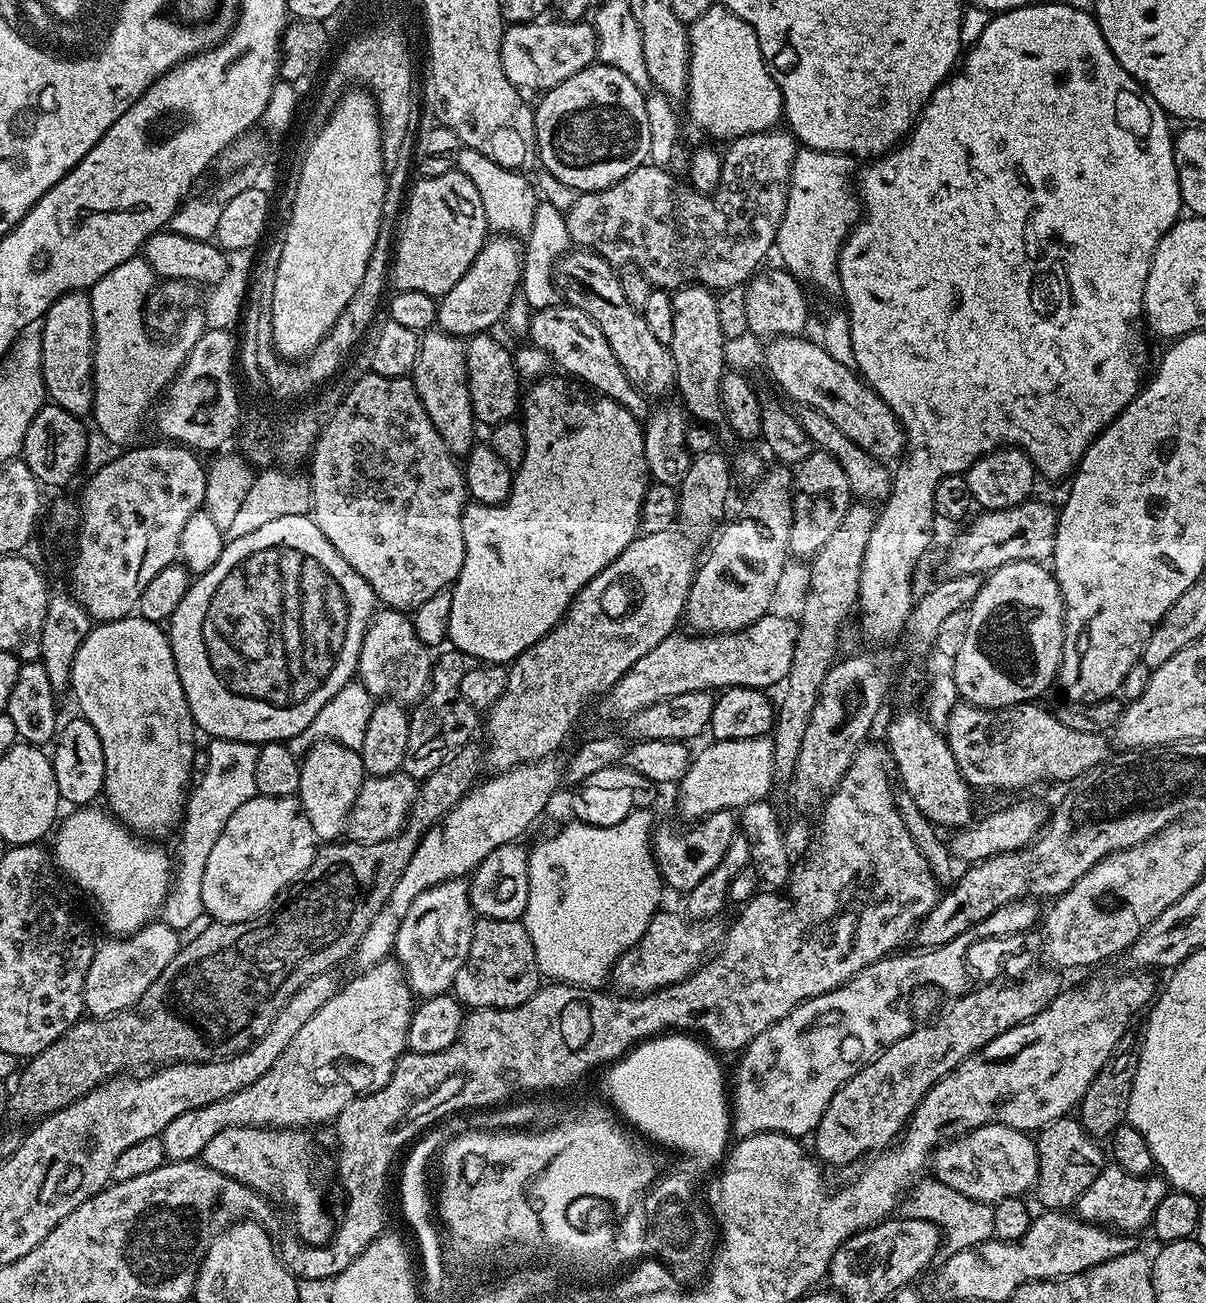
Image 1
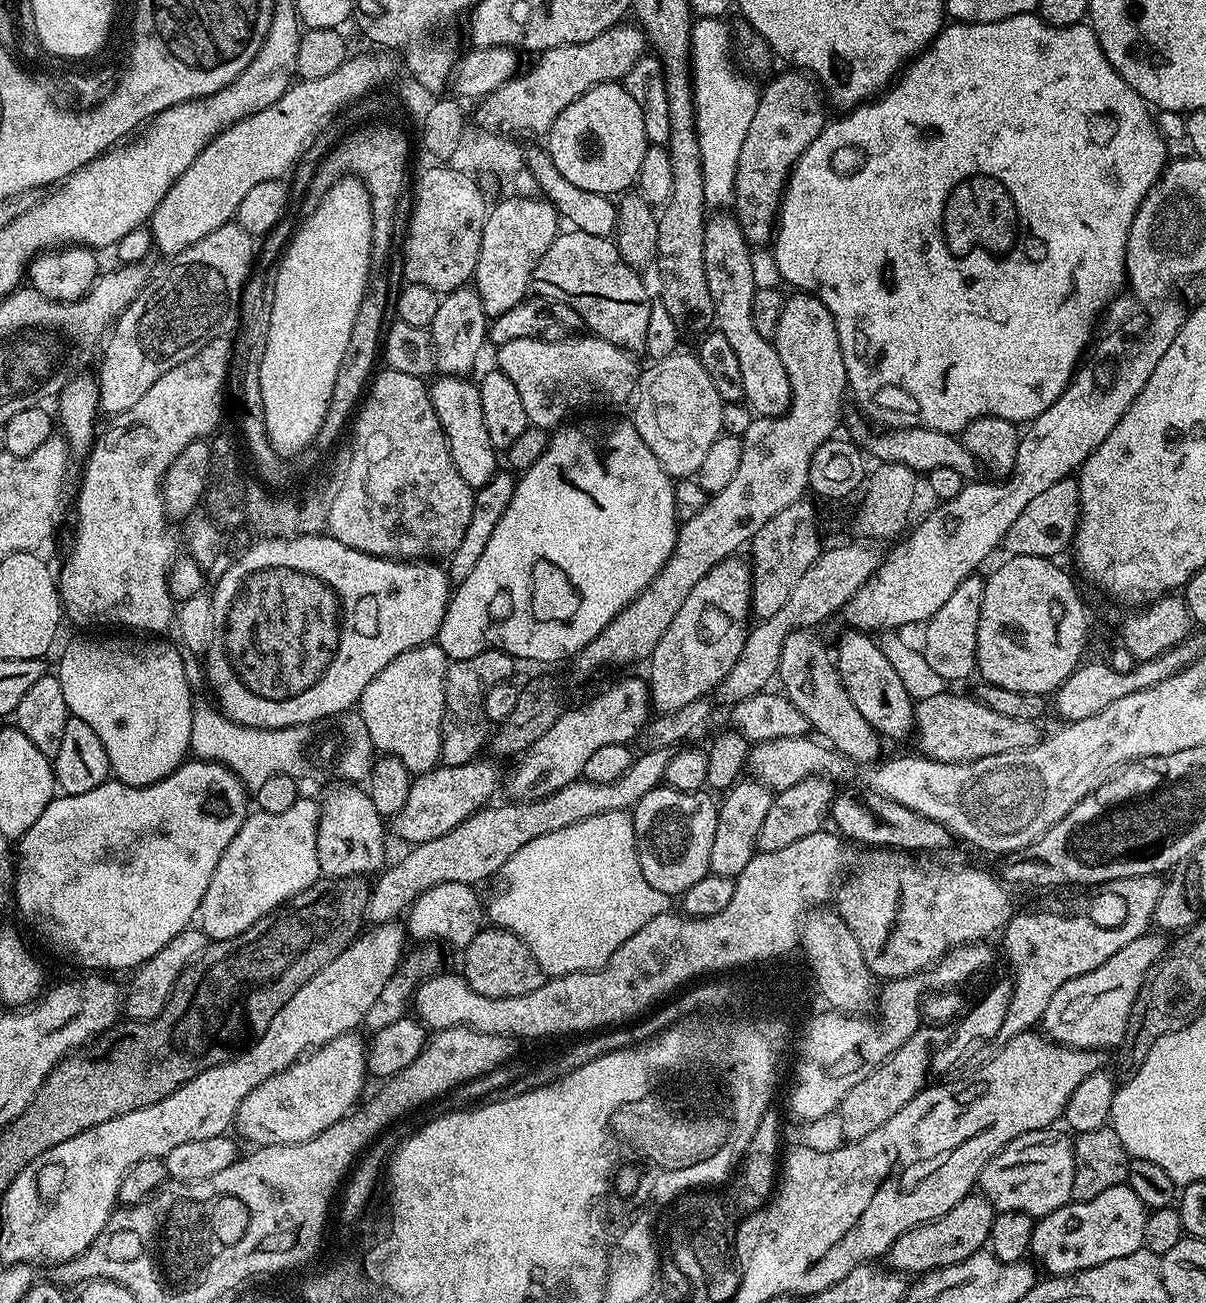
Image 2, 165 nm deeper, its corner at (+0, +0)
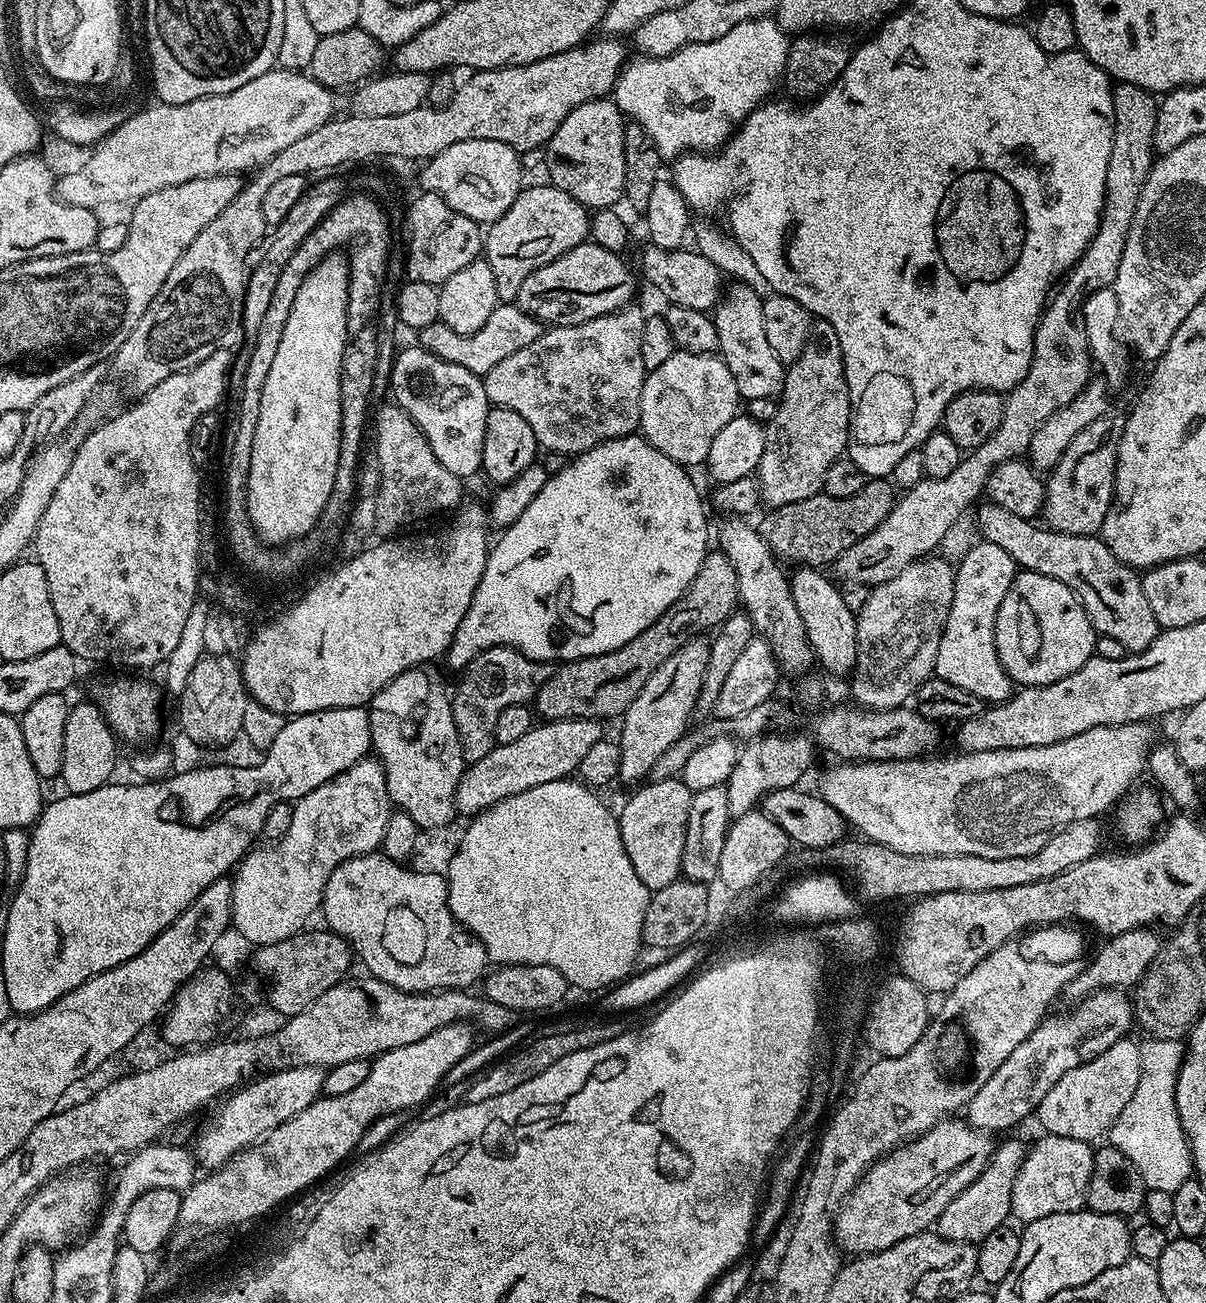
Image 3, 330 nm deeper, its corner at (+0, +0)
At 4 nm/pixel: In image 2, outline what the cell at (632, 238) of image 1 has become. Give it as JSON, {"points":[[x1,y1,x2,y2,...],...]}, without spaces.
{"points":[[803,70,787,71,778,73,768,85,763,85,758,110,754,110,750,131,738,154,734,216,752,246,764,246,773,239,788,175,826,123,826,97,820,85]]}

